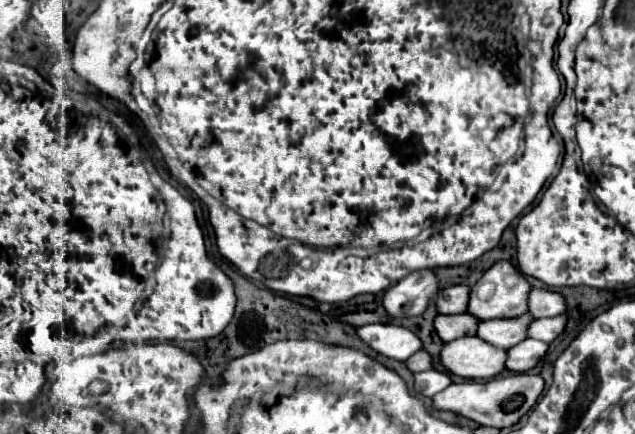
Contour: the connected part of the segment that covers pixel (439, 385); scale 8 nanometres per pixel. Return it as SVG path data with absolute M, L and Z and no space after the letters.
M437 369L415 373L415 389L419 393L423 393L425 397L433 397L435 393L443 391L451 383L453 383L451 375L449 373L443 373L443 371L437 371Z

